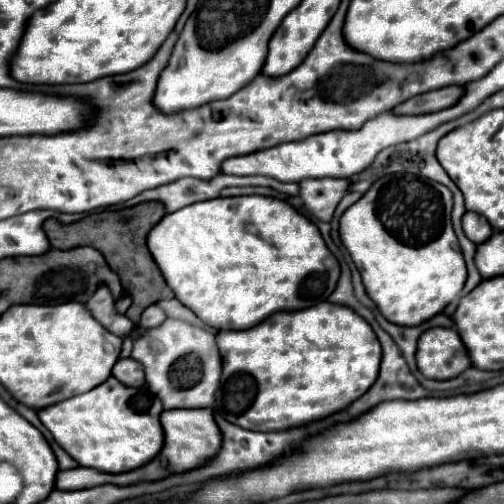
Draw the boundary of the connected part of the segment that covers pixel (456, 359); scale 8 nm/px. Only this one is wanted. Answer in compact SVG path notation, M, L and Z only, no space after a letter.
M433 327L417 341L417 367L427 379L451 379L461 375L471 361L455 329Z

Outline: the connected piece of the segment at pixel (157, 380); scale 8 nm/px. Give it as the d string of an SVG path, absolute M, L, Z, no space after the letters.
M165 319L159 327L151 331L147 329L133 341L131 357L143 365L147 387L161 399L163 409L213 407L221 375L221 357L217 353L213 333L185 321Z

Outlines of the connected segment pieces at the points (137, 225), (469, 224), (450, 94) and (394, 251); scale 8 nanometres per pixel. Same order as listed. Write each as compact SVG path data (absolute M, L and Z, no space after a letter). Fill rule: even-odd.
M147 201L147 203L139 203L135 207L129 207L129 209L91 213L85 219L81 219L77 223L71 223L71 225L63 225L57 219L47 219L43 223L43 231L45 231L53 249L71 249L71 247L81 247L81 245L95 247L105 257L107 265L119 275L125 293L131 299L135 299L135 305L129 307L127 317L135 325L139 325L139 319L141 319L141 313L143 313L145 305L149 307L151 303L157 303L161 299L175 297L173 291L167 287L165 279L161 277L159 269L155 267L155 263L149 255L149 249L145 245L147 233L151 231L153 225L157 225L161 221L163 215L165 215L163 203ZM143 289L145 289L145 293L143 293ZM143 297L145 297L145 305L137 305L137 303L141 303Z
M467 211L465 215L463 215L463 231L465 231L465 235L475 243L475 245L479 245L481 241L485 241L491 233L493 233L493 229L491 229L491 225L485 221L485 217L481 217L481 215L477 215L477 213L471 213L471 211Z
M457 85L443 87L437 91L429 91L429 93L411 97L409 101L401 103L397 111L393 109L393 113L397 113L397 115L423 115L423 113L431 113L431 111L441 111L441 109L455 105L463 95L465 95L463 87L457 87Z
M393 173L377 179L371 189L341 215L339 237L363 277L367 295L389 321L409 327L419 325L441 313L463 289L467 269L453 233L451 209L453 195L445 185L431 181L429 187L429 181L417 175Z

